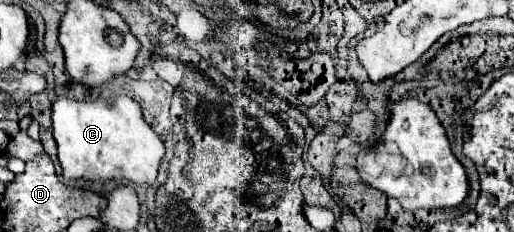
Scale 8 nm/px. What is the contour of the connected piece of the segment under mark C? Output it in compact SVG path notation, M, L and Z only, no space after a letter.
M58 97L52 103L54 139L58 145L58 159L62 163L62 177L110 181L126 179L132 183L152 185L164 157L164 143L144 121L140 105L130 97L72 101Z

